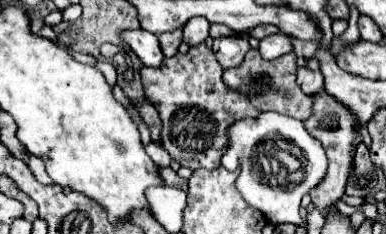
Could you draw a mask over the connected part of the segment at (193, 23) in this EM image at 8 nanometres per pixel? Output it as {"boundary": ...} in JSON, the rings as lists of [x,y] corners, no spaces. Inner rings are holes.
{"boundary":[[[193,18],[183,26],[183,40],[189,46],[195,46],[199,42],[205,42],[205,38],[209,36],[209,20],[205,18]]]}

